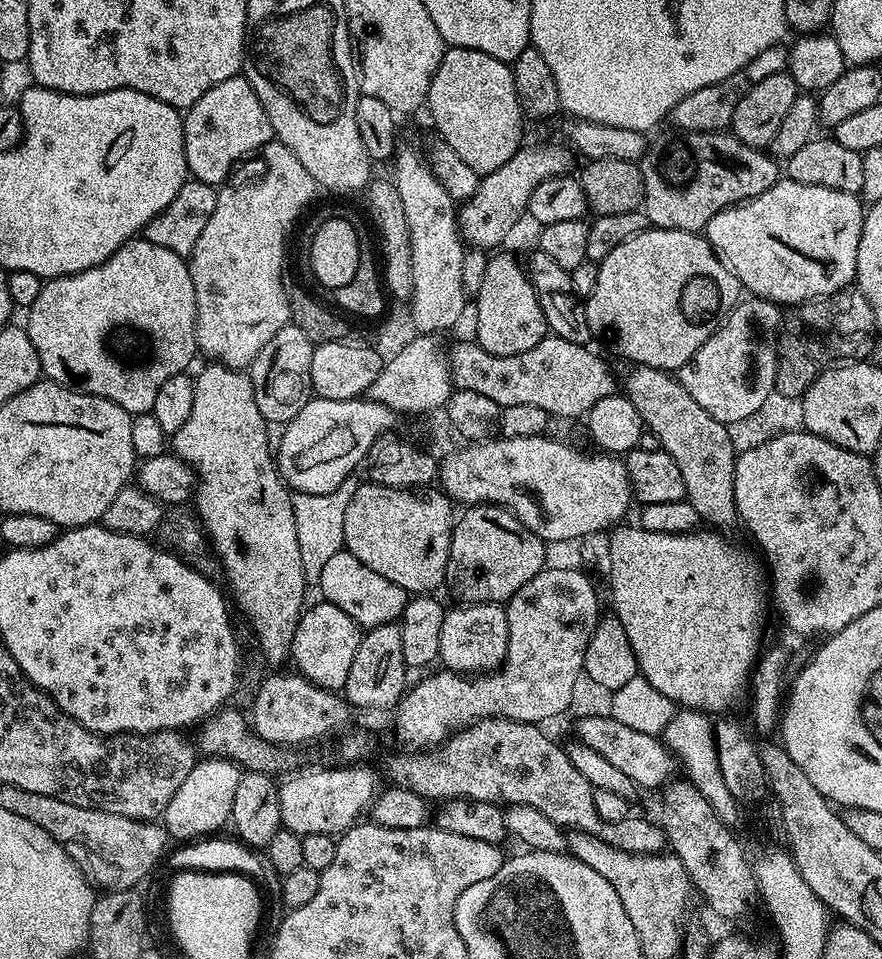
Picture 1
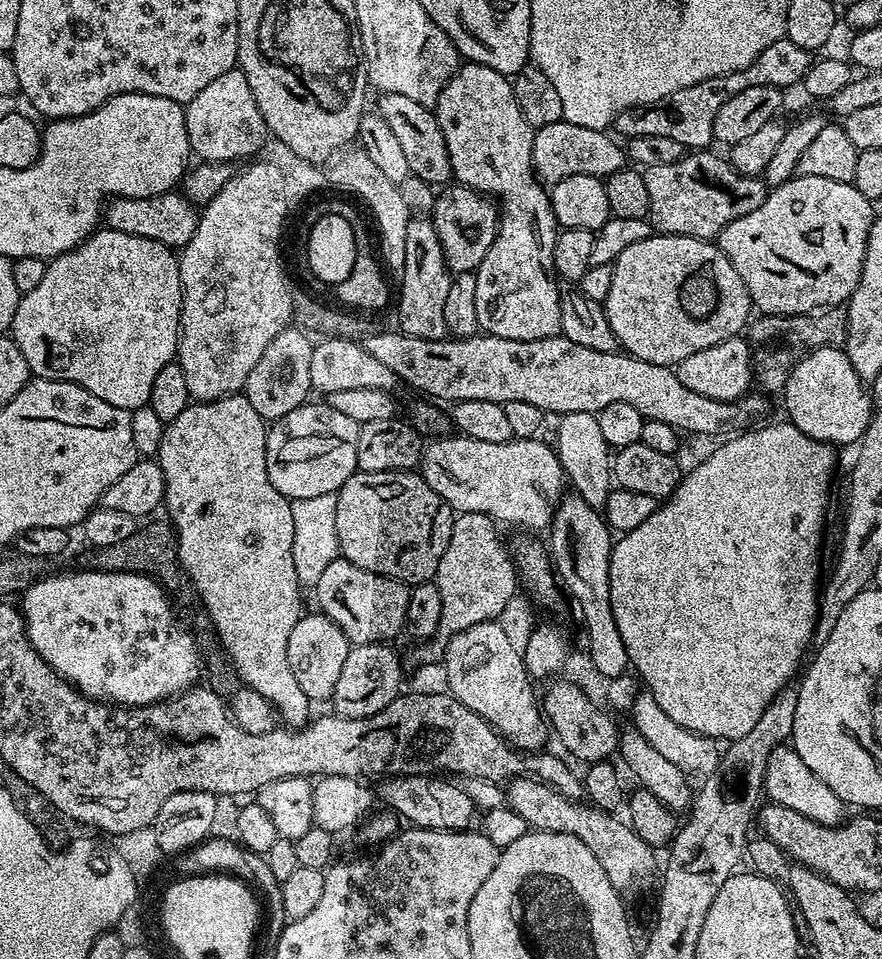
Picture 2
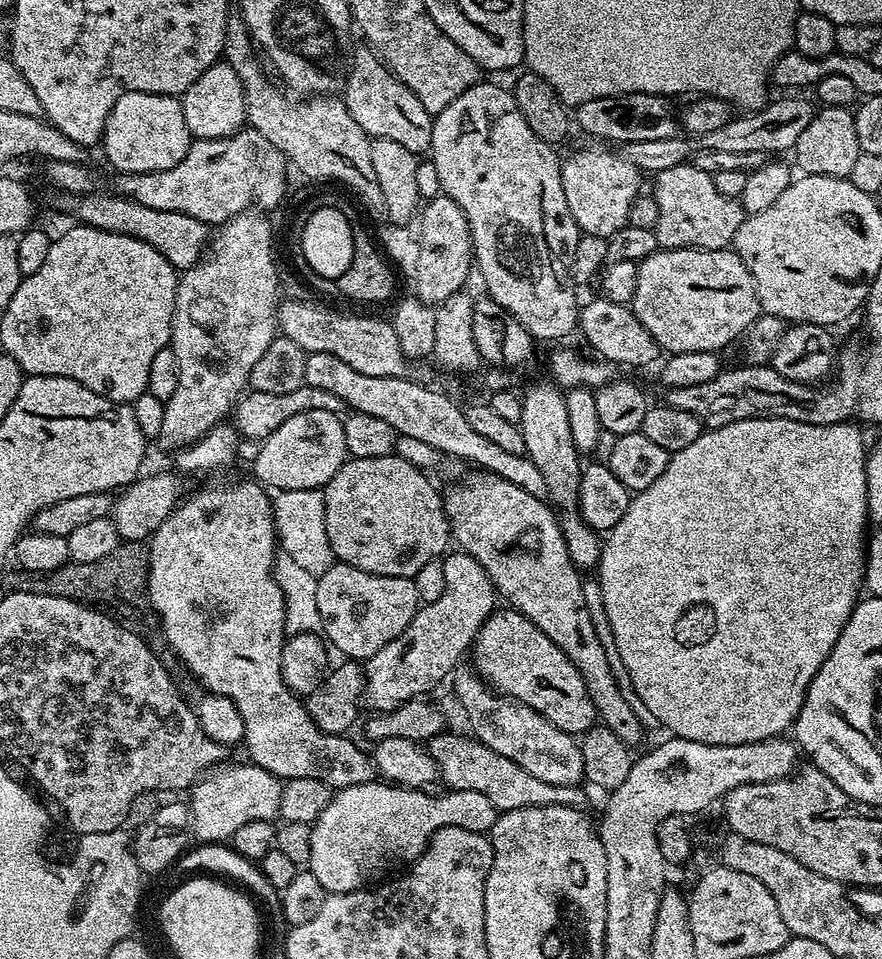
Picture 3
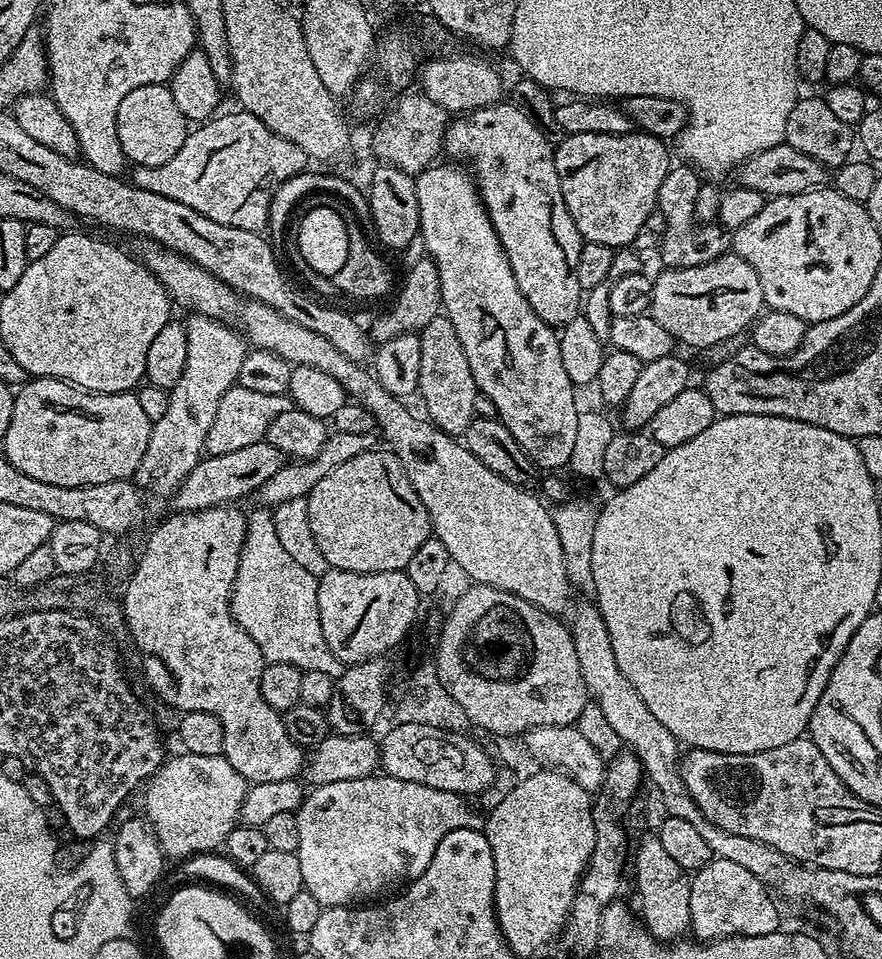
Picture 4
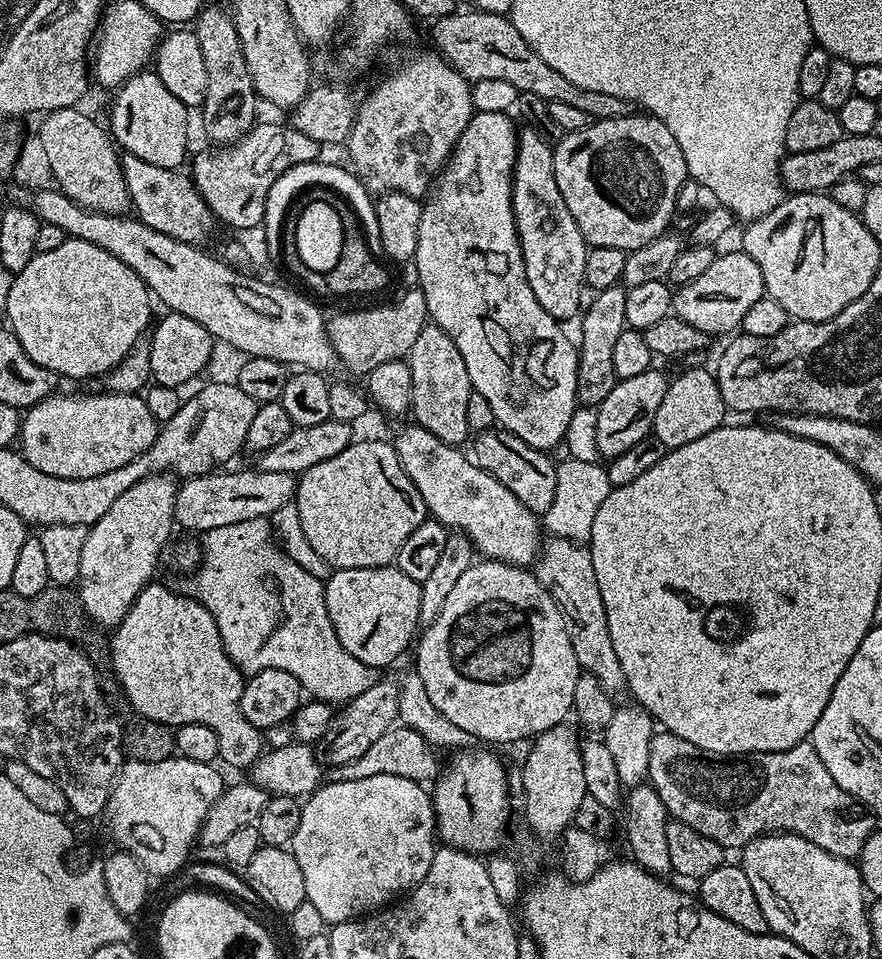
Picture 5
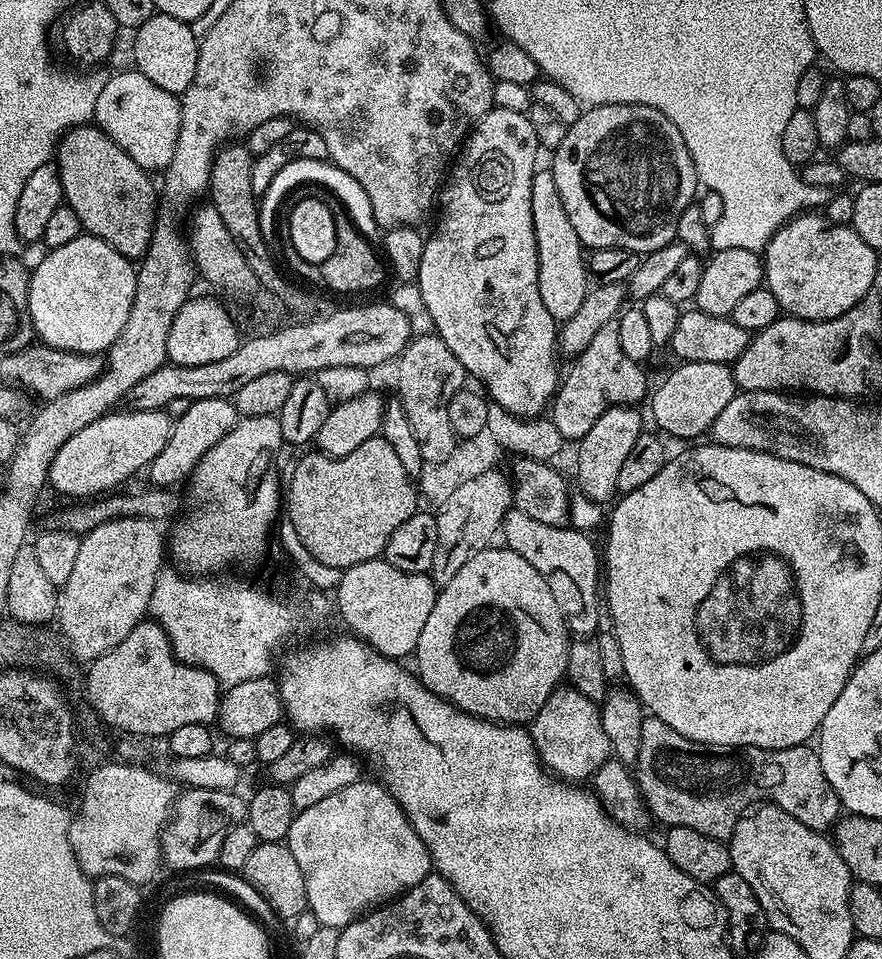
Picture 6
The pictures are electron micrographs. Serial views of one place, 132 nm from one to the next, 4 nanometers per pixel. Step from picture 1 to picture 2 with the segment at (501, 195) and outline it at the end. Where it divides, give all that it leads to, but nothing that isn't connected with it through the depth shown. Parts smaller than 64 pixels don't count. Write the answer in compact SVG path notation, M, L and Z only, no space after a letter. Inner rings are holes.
M563 119L550 122L549 126L537 129L533 136L532 164L537 177L547 185L557 184L562 178L574 174L590 174L607 178L626 166L626 152L608 137L607 131L586 126L574 126L574 122ZM452 184L441 192L443 193L432 208L430 219L438 234L438 242L442 244L444 262L448 265L448 271L453 274L475 272L482 258L486 258L486 250L494 246L499 209L489 197L464 185Z

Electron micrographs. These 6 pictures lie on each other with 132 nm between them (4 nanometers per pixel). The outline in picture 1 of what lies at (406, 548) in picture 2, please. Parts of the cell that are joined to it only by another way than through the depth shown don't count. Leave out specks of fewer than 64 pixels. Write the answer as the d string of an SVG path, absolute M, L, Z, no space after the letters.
M364 482L359 485L359 487L354 490L354 496L350 500L350 504L346 507L346 516L345 516L345 530L344 530L344 545L343 547L350 554L354 554L354 558L358 558L358 562L362 562L362 566L370 566L370 570L374 570L374 574L382 574L382 578L390 578L390 582L394 582L398 586L402 586L402 590L406 590L409 594L432 594L437 590L436 587L441 587L444 584L444 575L446 574L446 562L448 561L448 555L450 554L450 542L452 541L452 525L454 523L454 512L452 516L452 508L454 508L453 501L448 498L444 494L443 491L436 490L436 492L432 492L433 490L420 490L420 491L412 491L406 488L391 488L390 486L386 486L385 484L374 484L371 482Z

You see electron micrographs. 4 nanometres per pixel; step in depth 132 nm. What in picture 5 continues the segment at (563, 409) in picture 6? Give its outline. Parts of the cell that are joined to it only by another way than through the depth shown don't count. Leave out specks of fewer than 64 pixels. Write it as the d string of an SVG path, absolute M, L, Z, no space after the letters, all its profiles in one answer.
M617 286L595 293L591 298L593 299L592 305L589 308L587 305L579 317L579 320L581 319L580 340L578 336L580 365L576 375L576 398L581 405L599 406L606 398L606 394L610 394L610 390L614 390L618 379L614 370L614 342L618 342L618 334L622 334L622 330L626 327L626 291L623 287Z

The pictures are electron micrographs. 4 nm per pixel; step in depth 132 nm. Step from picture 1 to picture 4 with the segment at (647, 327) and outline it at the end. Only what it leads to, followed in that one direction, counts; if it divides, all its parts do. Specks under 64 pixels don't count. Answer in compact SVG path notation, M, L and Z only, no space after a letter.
M729 254L706 266L670 268L652 281L650 315L670 333L677 345L712 348L747 329L765 307L758 274L742 257Z

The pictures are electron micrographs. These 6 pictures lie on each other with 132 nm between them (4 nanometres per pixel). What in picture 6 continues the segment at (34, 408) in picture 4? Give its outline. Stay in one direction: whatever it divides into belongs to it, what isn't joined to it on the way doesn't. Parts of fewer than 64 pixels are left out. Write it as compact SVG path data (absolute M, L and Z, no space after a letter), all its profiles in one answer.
M113 410L105 416L99 416L97 420L90 422L90 426L82 426L82 430L78 430L73 436L66 438L66 442L62 442L62 446L50 462L48 484L51 487L56 487L66 496L94 498L99 494L106 494L117 489L118 484L130 479L135 472L143 473L152 460L158 458L158 454L162 454L162 450L168 444L168 439L172 436L173 417L164 410L120 411Z

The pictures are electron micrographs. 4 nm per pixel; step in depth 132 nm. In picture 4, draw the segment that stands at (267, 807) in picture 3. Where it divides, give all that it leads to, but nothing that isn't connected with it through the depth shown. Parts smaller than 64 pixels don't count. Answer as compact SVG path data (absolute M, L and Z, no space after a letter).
M179 755L165 759L143 789L143 815L154 822L153 830L168 858L187 858L219 849L226 834L236 828L250 787L225 756Z

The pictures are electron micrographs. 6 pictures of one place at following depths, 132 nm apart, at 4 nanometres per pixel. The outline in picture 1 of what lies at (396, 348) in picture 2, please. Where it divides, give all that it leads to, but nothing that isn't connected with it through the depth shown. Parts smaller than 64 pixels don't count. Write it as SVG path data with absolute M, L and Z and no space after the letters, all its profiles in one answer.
M546 335L538 346L531 350L525 350L522 354L490 354L482 350L482 346L475 342L460 344L450 356L452 365L452 383L457 389L472 390L482 394L483 397L490 398L501 408L506 406L539 406L541 410L546 410L549 417L556 416L580 416L587 417L588 411L594 406L594 402L602 402L602 398L613 395L618 388L618 380L612 377L612 372L608 369L608 364L596 352L591 352L591 347L575 344L561 336Z

